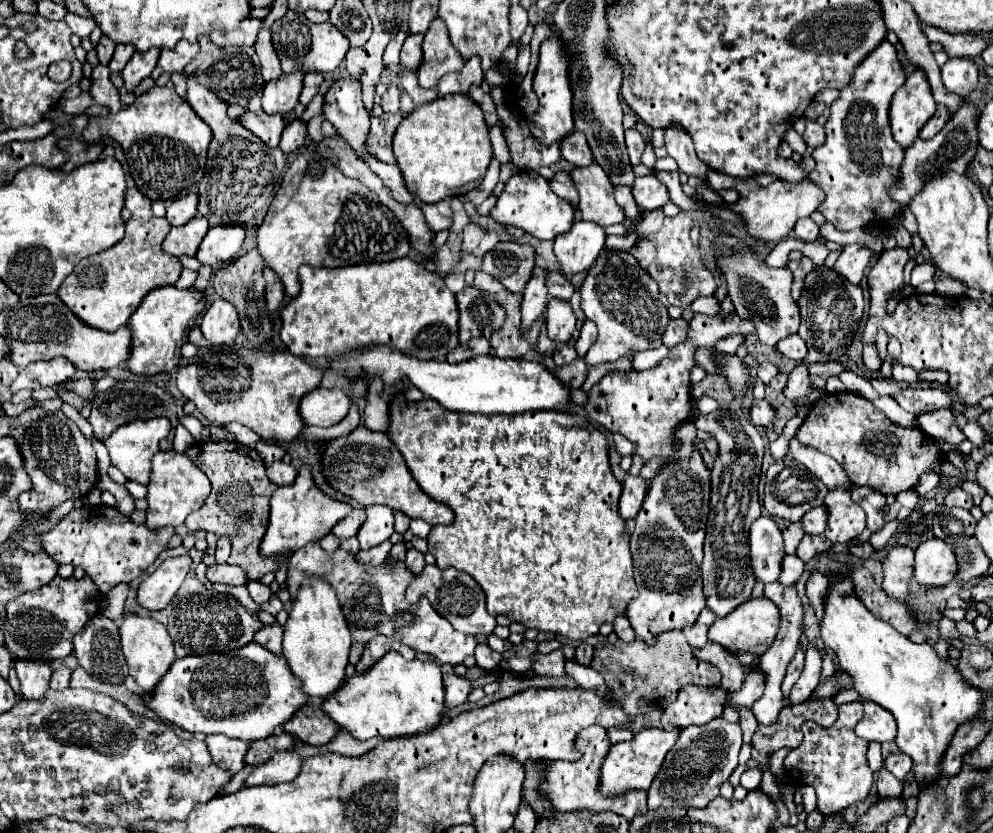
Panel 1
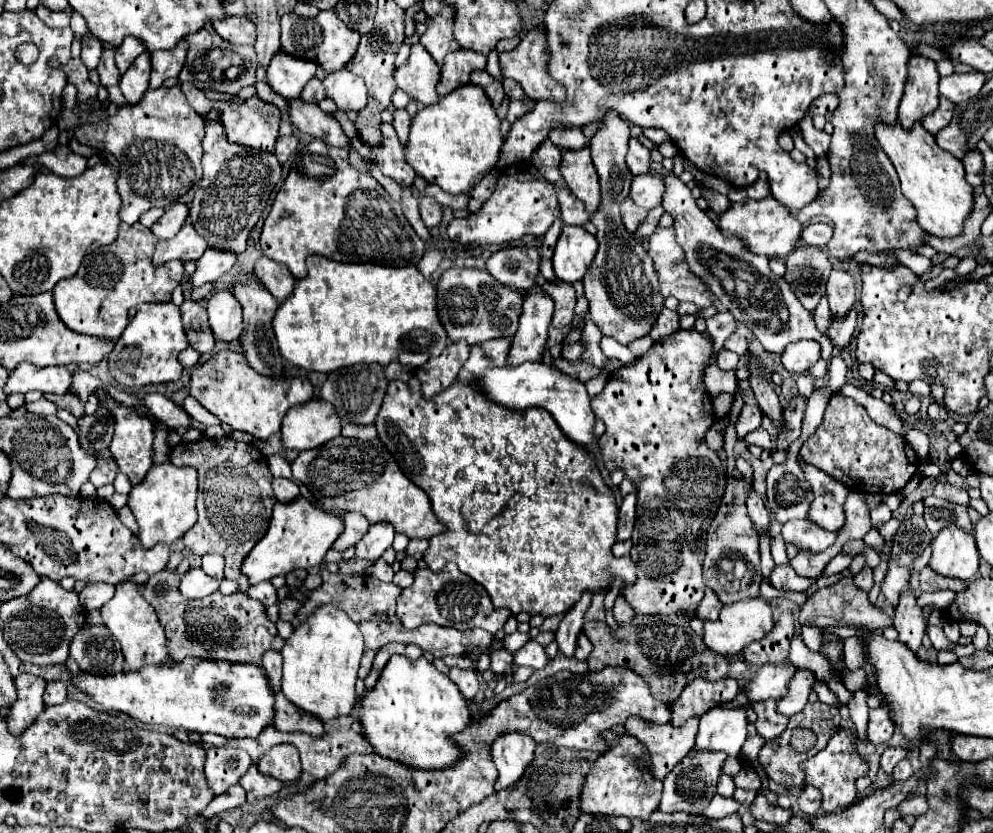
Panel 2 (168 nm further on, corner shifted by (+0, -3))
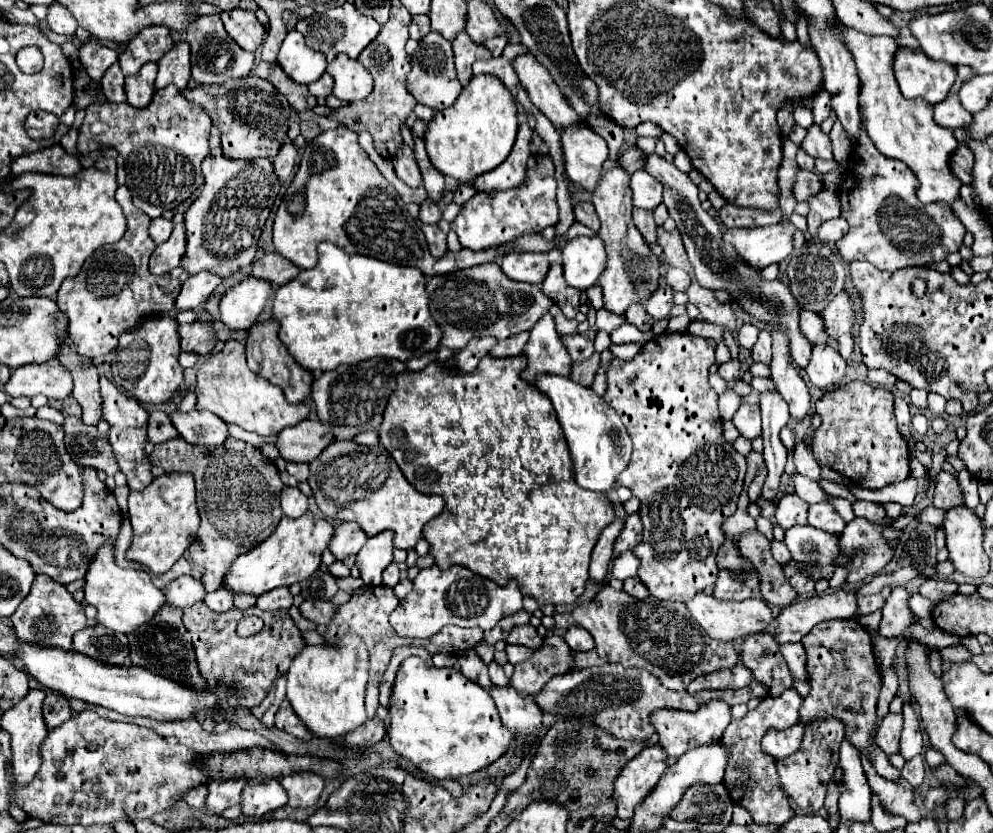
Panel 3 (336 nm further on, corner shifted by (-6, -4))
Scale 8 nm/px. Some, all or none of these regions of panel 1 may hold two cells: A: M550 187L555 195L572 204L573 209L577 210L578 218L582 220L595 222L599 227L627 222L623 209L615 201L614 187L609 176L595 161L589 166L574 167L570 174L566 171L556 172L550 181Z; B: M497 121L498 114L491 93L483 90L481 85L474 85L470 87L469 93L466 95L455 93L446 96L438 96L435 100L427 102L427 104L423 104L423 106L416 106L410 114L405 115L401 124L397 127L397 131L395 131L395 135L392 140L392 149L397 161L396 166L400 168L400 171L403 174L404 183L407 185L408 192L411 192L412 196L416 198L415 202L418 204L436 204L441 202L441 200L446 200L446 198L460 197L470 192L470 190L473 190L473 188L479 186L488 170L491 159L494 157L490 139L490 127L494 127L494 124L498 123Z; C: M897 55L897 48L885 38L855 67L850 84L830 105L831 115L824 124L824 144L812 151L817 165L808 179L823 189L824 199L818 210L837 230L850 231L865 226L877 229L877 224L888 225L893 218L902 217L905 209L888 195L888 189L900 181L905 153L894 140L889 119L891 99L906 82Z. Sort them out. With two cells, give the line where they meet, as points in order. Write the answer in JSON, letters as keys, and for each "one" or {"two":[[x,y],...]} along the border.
{"A":{"two":[[570,174],[574,188],[577,191],[577,209]]},"B":{"two":[[467,93],[482,112],[484,121],[489,127]]},"C":"one"}

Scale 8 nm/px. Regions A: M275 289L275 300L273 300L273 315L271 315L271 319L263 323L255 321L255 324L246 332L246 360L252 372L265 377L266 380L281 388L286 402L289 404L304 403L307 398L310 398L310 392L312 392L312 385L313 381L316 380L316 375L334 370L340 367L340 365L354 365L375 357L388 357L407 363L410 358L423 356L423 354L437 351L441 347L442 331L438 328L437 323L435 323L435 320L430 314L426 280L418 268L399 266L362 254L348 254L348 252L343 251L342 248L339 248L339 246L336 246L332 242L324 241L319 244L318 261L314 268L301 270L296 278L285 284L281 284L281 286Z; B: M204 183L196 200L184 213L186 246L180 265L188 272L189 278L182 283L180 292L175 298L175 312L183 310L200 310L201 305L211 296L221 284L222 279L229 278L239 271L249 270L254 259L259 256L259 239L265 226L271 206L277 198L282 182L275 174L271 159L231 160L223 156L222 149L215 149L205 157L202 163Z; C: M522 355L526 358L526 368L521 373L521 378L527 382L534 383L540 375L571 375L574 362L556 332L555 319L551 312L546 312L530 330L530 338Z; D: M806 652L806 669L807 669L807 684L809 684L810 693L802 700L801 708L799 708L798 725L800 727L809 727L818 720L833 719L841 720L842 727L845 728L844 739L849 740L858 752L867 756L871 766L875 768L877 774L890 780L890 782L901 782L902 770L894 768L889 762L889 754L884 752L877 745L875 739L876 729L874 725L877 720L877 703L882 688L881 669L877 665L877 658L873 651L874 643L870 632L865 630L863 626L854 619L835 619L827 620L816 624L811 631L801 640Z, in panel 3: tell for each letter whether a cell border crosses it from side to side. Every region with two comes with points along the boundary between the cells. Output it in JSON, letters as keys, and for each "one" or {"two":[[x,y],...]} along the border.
{"A":{"two":[[271,319],[277,322],[279,326],[277,337],[288,352],[299,363],[316,374]]},"B":{"two":[[191,275],[203,270],[210,271],[221,279]]},"C":"one","D":"one"}

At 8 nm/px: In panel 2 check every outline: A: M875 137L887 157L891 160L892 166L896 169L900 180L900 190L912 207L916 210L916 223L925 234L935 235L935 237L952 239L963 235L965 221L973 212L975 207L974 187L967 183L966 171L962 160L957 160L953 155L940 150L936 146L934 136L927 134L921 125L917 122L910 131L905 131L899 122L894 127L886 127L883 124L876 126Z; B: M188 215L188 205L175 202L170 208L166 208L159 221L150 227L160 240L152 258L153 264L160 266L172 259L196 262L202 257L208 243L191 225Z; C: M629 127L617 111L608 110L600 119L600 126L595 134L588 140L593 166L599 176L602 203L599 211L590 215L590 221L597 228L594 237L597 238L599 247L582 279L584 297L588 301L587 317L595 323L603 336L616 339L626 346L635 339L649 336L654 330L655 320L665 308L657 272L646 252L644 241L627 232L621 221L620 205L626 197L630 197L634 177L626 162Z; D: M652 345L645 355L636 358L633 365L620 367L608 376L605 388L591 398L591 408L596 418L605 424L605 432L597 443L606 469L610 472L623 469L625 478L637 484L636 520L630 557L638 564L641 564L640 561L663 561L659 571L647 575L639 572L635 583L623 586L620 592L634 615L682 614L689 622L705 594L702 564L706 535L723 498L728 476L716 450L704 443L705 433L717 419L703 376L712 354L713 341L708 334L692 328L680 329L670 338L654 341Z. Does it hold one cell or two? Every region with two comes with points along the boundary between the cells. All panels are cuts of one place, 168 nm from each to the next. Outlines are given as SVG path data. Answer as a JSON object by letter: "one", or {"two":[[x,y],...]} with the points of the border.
{"A":"one","B":{"two":[[188,221],[176,234],[160,240]]},"C":"one","D":"one"}

